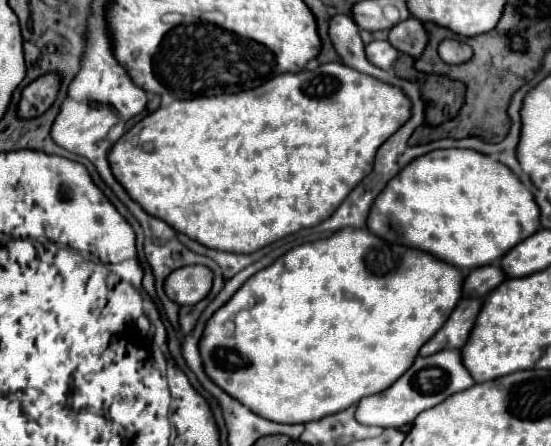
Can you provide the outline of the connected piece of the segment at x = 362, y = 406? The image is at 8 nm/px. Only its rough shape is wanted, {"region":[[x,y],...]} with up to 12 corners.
{"region":[[459,350],[417,356],[355,420],[399,428],[475,384]]}

